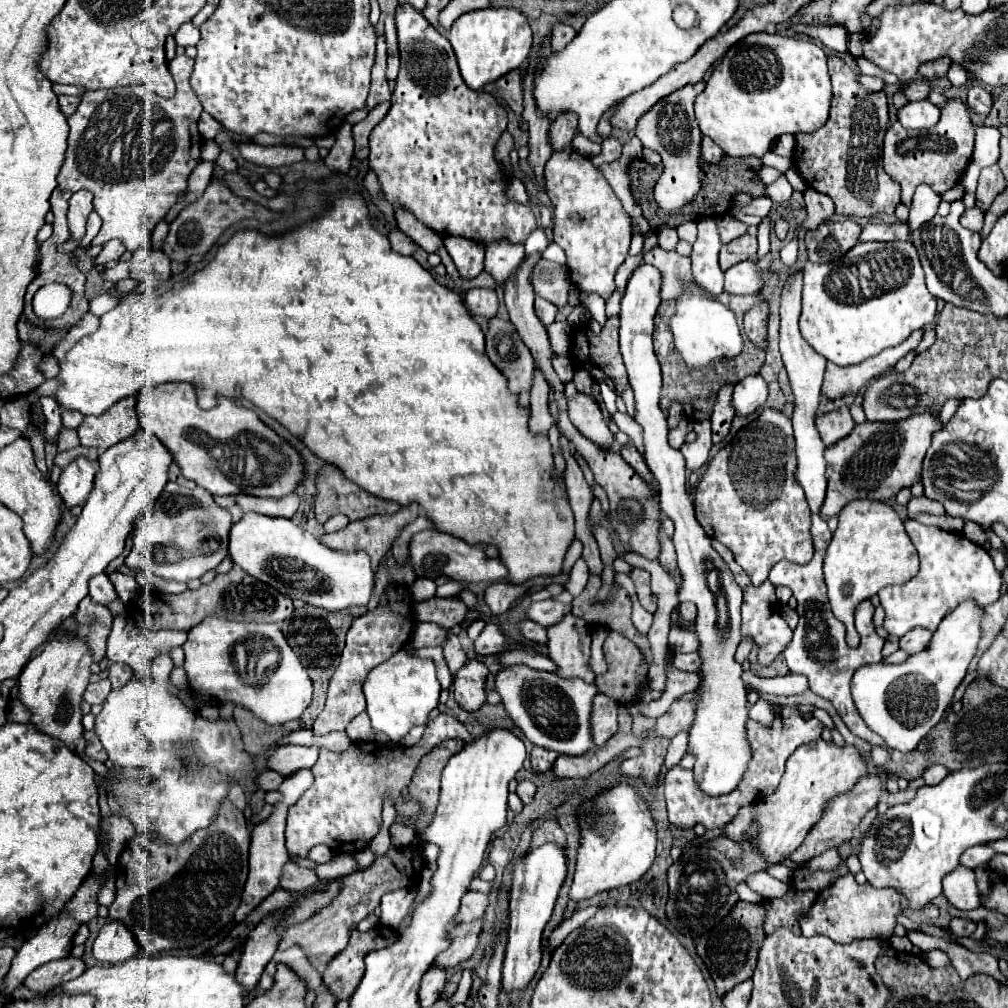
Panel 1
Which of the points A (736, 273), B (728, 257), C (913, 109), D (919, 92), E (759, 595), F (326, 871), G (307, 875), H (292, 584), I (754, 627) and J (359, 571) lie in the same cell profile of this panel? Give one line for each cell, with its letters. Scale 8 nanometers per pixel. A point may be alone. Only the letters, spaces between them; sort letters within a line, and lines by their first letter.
A
B
C
D
E I
F
G
H J

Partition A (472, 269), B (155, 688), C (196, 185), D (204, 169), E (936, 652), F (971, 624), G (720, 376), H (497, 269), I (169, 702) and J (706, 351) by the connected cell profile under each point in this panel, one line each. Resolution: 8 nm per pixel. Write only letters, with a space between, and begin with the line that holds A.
A
B I
C D
E F
G
H
J

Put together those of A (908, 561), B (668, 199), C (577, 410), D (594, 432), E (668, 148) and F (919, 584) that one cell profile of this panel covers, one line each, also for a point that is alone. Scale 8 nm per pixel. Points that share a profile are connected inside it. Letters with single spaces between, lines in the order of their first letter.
A
B E
C D
F

